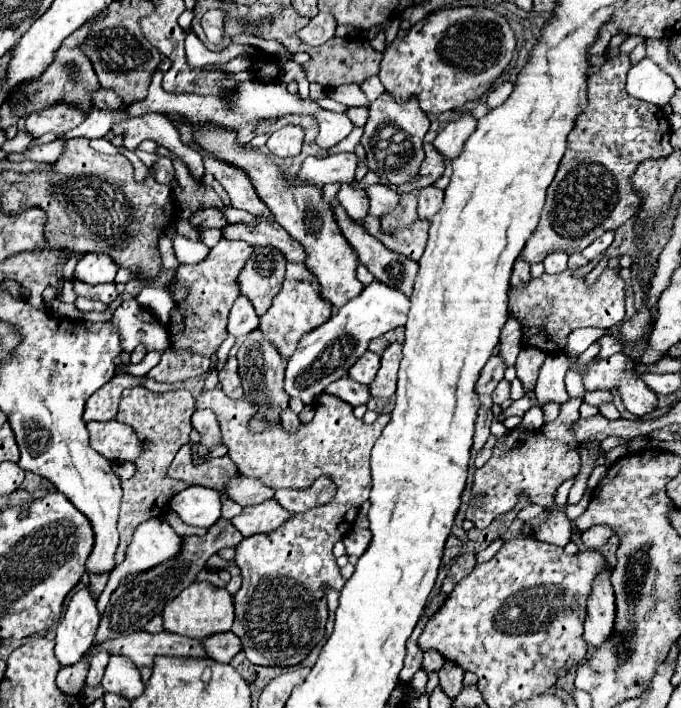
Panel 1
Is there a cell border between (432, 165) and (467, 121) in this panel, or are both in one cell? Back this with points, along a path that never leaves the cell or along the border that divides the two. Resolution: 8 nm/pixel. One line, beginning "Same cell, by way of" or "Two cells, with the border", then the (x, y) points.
Two cells, with the border (433, 143), (435, 145), (435, 148), (437, 148), (437, 150), (449, 162)

